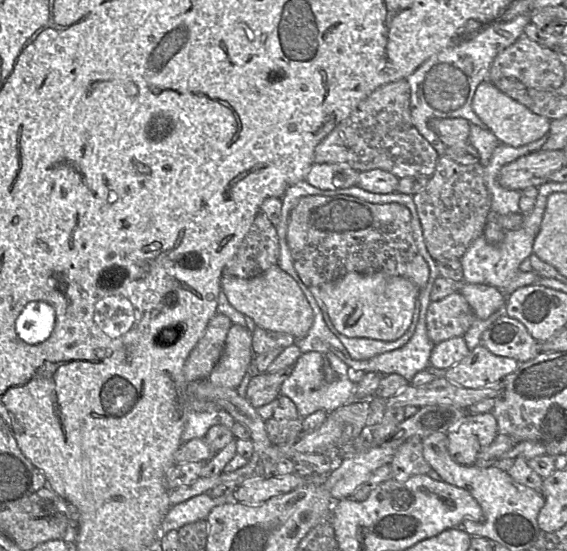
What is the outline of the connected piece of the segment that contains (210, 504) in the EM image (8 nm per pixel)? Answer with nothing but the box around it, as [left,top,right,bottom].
[160,493,239,534]

